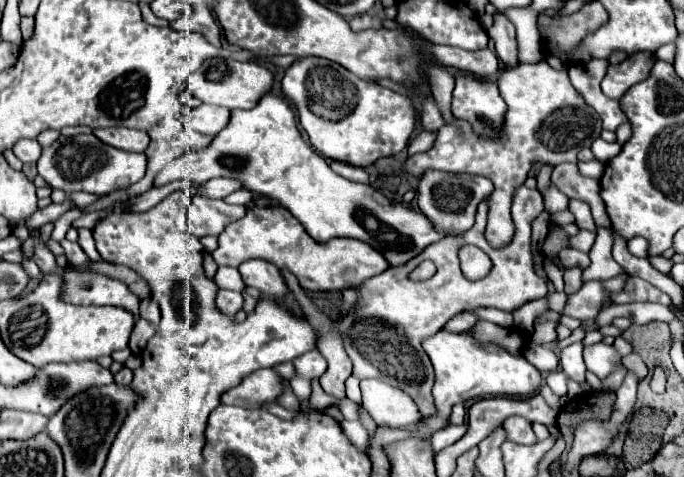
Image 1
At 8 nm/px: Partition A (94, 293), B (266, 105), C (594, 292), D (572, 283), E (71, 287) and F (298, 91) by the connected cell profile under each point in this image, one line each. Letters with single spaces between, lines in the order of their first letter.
A E
B
C
D
F

